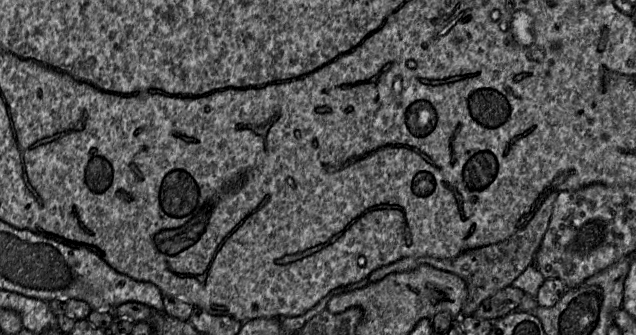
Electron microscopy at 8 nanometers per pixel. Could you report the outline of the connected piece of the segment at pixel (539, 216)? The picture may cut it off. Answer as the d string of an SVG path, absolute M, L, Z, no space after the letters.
M557 191L551 192L531 220L521 230L501 242L467 250L449 259L437 259L433 257L403 258L373 271L368 276L369 283L378 282L391 273L408 272L421 265L429 265L438 270L453 273L464 280L467 287L467 297L462 305L461 316L473 316L474 312L485 299L493 296L505 287L511 286L512 282L529 265L533 264L534 256L549 225L558 193Z

